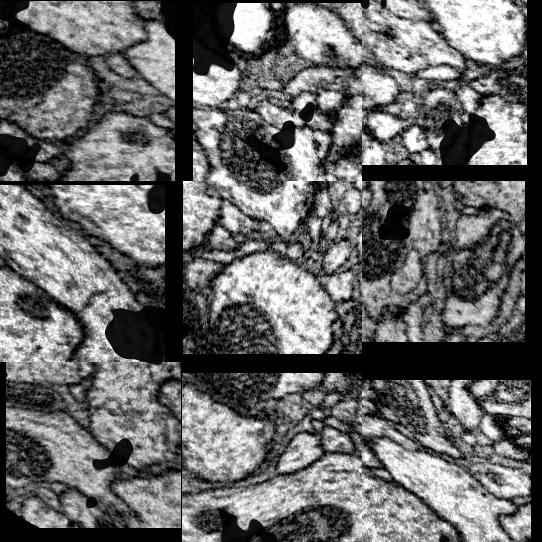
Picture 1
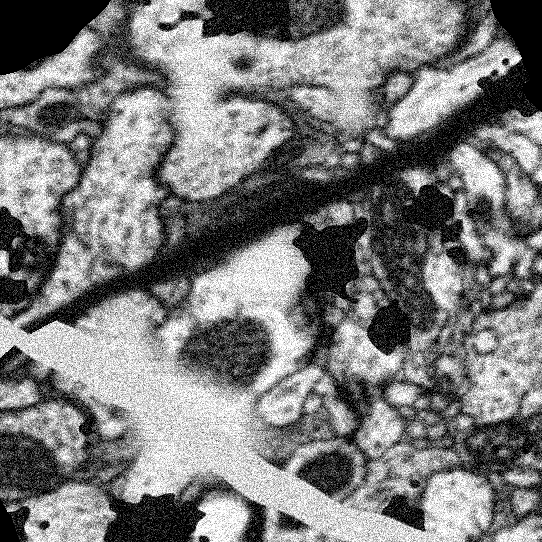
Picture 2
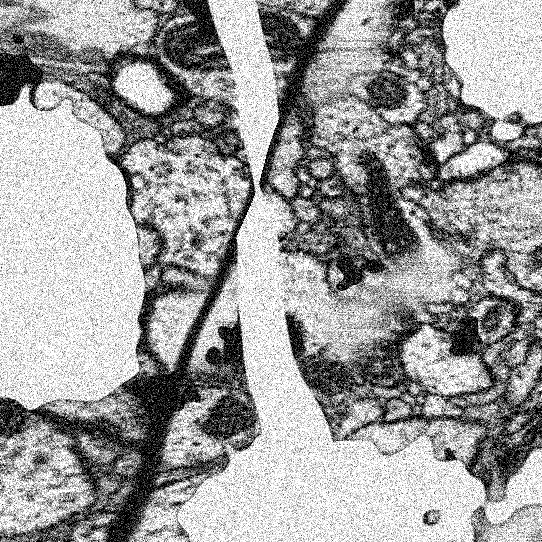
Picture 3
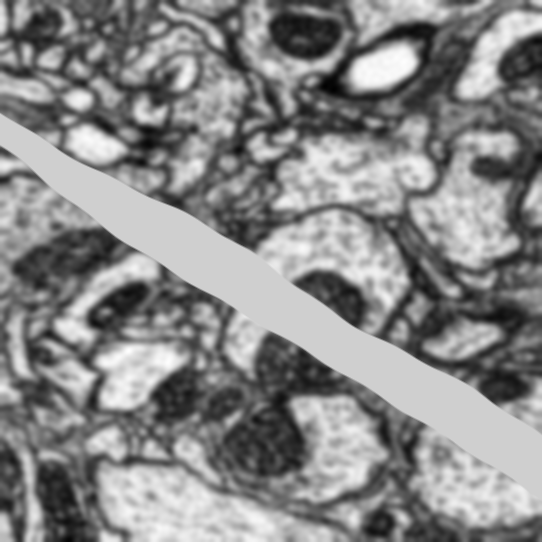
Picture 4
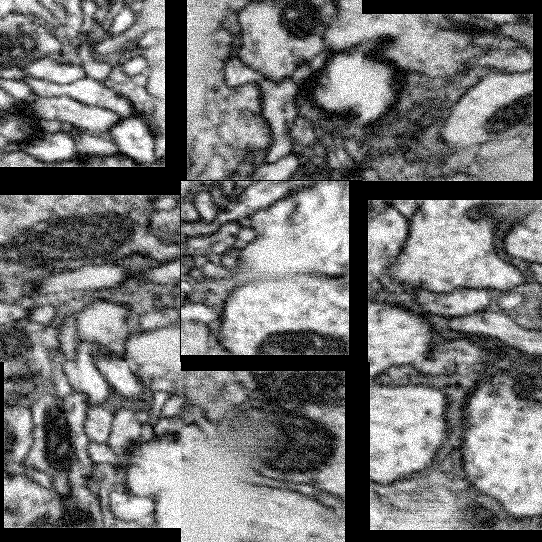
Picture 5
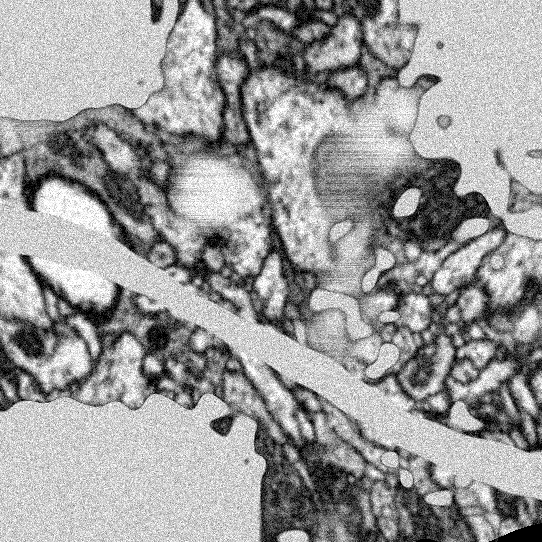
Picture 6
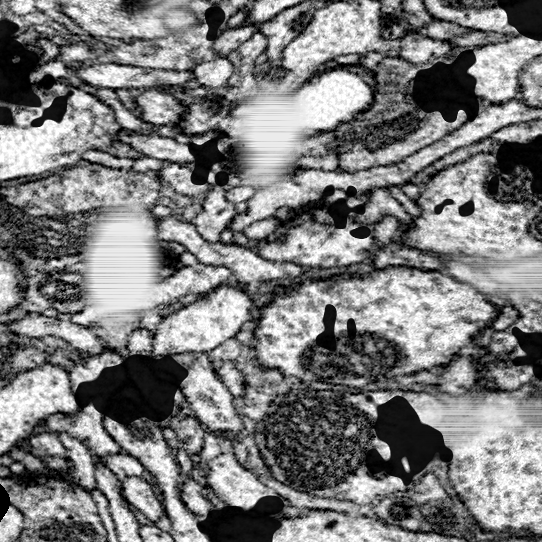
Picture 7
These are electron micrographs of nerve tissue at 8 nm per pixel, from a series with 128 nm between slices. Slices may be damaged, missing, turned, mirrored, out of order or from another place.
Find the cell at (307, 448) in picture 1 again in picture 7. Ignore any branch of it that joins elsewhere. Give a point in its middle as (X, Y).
(237, 489)

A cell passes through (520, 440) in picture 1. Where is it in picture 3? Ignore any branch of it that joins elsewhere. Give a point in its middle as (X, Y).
(522, 207)

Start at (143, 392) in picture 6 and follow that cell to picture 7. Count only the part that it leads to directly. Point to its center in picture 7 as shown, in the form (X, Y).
(209, 109)

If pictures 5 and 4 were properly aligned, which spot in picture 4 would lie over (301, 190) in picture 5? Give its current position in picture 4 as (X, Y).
(328, 156)

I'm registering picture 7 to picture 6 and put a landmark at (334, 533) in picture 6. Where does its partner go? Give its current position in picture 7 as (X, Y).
(6, 272)

